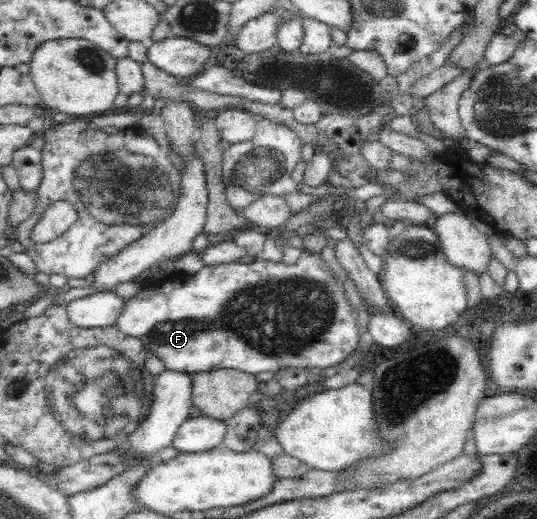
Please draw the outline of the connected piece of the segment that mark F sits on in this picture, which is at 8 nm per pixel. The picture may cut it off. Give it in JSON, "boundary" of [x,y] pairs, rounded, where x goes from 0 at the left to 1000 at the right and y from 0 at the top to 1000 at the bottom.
{"boundary":[[[566,482],[551,509],[540,509],[540,513],[533,513],[525,503],[512,507],[486,497],[480,497],[467,509],[447,509],[447,505],[438,503],[423,509],[402,509],[402,513],[382,511],[371,524],[350,532],[339,543],[313,539],[305,541],[304,549],[291,551],[291,555],[279,555],[279,559],[264,557],[248,574],[233,578],[231,593],[227,593],[229,601],[216,617],[216,628],[227,644],[264,657],[274,674],[279,674],[305,697],[309,713],[346,715],[354,723],[408,709],[432,709],[469,723],[499,715],[512,719],[521,709],[533,705],[605,711],[641,697],[669,667],[667,657],[672,649],[667,624],[663,624],[665,613],[661,613],[661,601],[657,601],[655,588],[652,586],[648,574],[642,570],[642,557],[635,551],[633,539],[624,534],[611,509],[603,505],[598,489]]]}

